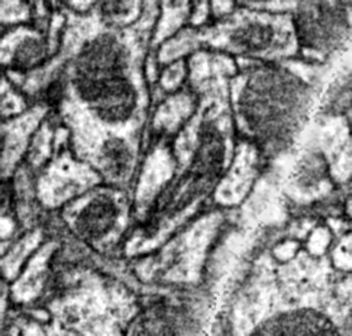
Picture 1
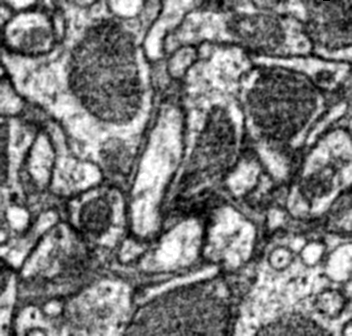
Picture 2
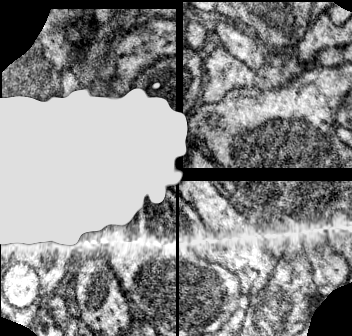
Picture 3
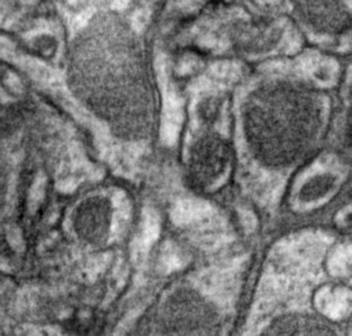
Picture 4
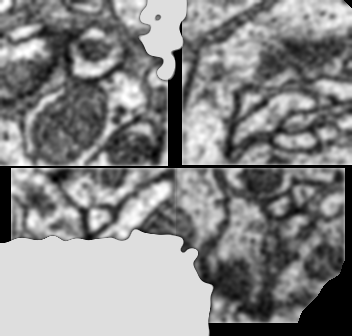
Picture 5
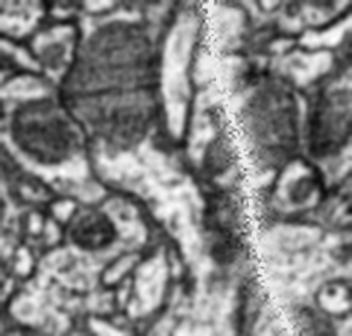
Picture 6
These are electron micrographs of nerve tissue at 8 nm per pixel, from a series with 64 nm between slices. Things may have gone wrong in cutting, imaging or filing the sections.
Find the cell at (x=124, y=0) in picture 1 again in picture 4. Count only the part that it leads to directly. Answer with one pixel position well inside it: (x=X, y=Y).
(x=120, y=1)

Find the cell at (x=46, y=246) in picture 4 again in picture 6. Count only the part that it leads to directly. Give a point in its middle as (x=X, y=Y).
(x=52, y=234)

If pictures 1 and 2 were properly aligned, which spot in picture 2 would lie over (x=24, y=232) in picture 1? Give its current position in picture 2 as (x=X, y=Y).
(x=34, y=218)

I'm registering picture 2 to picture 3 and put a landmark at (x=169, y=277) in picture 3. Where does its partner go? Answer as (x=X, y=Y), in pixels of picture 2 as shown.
(x=271, y=133)

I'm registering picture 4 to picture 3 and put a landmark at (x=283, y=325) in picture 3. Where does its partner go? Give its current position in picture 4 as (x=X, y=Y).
(x=257, y=19)

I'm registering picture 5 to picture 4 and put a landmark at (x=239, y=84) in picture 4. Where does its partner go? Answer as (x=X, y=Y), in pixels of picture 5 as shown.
(x=79, y=175)

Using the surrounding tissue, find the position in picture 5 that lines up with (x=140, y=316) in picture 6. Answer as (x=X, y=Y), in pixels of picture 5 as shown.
(x=311, y=88)

